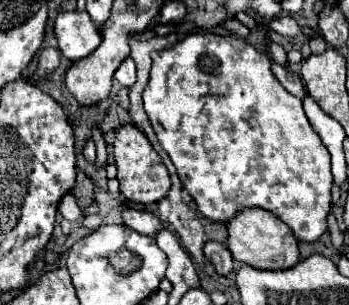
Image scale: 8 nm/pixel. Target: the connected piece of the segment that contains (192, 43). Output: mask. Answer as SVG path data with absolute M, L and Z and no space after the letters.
M190 34L176 46L152 54L150 80L144 88L144 110L158 142L174 162L184 188L192 194L206 218L226 222L240 208L260 206L280 216L298 240L314 242L326 232L326 216L332 208L328 150L308 124L302 100L278 82L264 52L240 42L232 34Z

